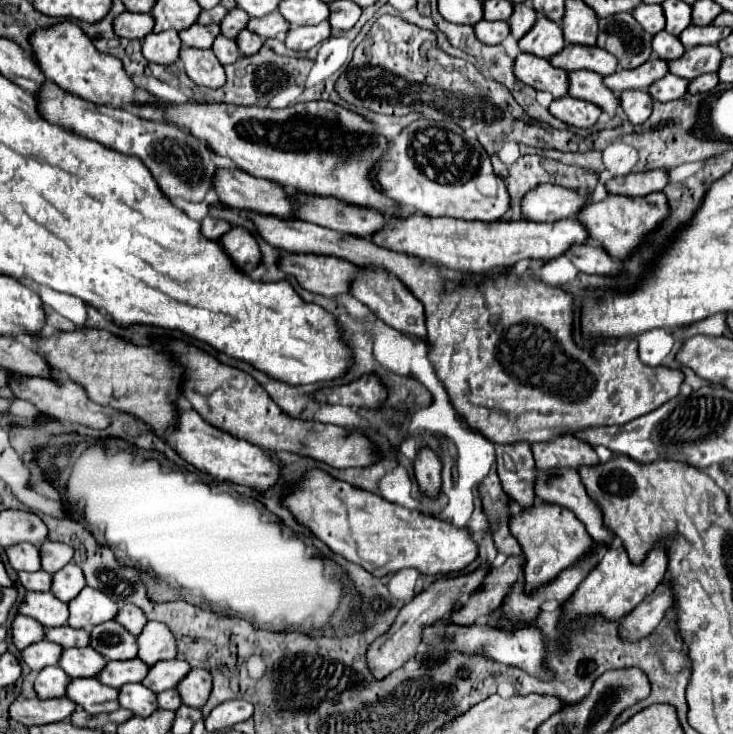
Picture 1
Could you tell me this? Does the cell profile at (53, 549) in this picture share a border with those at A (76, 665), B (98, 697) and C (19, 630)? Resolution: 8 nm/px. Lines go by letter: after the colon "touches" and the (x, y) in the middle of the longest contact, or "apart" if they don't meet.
A: apart
B: apart
C: apart

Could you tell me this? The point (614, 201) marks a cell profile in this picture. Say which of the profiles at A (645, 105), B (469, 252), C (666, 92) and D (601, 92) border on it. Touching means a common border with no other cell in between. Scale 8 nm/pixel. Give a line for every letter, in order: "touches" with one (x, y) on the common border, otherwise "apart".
A: apart
B: touches (582, 227)
C: apart
D: apart

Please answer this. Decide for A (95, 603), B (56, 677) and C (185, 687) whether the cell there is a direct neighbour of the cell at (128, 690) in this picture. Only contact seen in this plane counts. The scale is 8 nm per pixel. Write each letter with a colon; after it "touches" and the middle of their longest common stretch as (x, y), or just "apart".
A: apart
B: apart
C: apart

